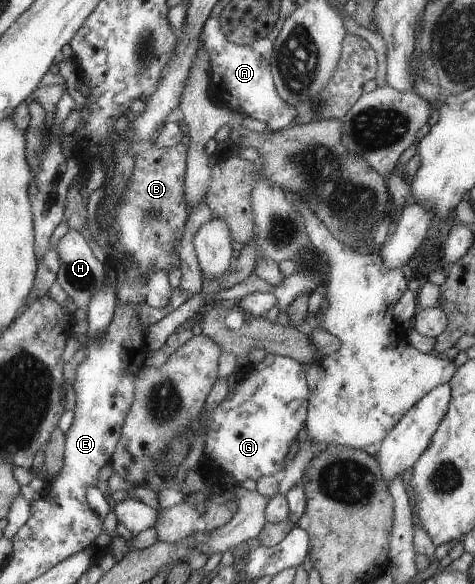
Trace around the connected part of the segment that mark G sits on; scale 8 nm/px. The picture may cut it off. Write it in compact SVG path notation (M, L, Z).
M267 353L260 362L248 365L233 389L204 417L207 430L202 454L210 455L210 463L216 459L216 467L230 473L238 484L276 475L307 419L306 397L310 396L307 377L304 364L288 356Z

